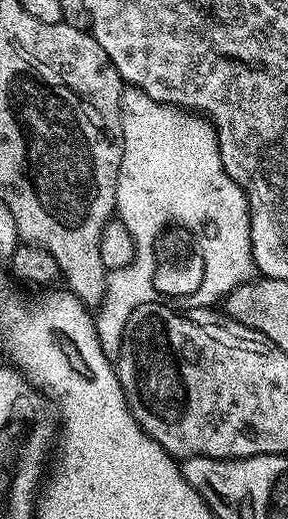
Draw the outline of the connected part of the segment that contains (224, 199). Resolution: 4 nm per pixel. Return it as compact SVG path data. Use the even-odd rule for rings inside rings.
M121 88L124 158L116 184L116 213L136 240L136 259L127 271L119 274L121 287L132 293L140 289L144 301L163 302L164 293L172 293L171 300L181 310L192 311L188 309L200 309L226 298L253 276L254 266L248 200L222 167L216 130L205 120L191 121L183 115L169 105L150 99L140 89Z

